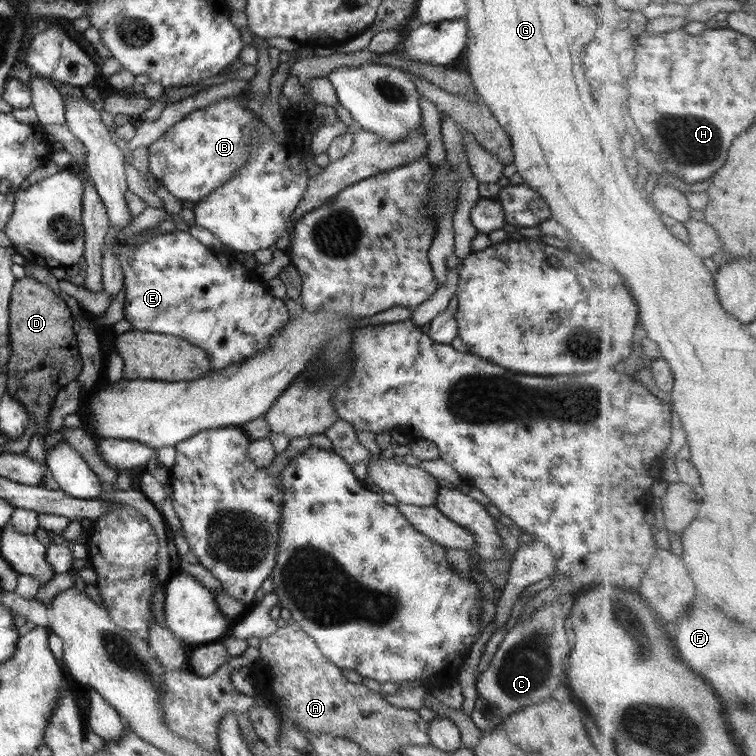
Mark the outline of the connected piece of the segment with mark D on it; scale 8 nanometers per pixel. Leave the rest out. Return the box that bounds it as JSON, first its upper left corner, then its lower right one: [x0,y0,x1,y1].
[7,276,83,434]

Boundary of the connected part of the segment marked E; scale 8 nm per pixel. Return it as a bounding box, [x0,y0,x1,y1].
[114,230,290,370]

